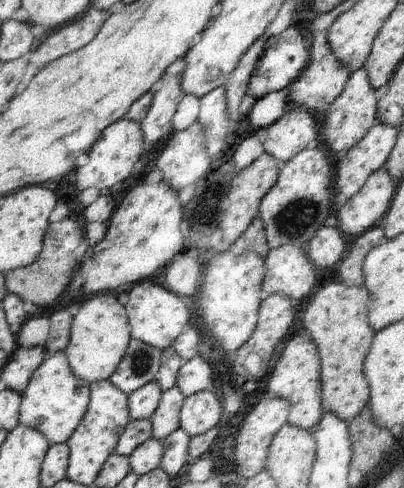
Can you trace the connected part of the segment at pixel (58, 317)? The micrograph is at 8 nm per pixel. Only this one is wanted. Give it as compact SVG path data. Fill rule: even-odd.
M72 306L61 308L59 311L50 311L51 331L44 345L47 355L52 356L67 350L75 316L75 308Z

